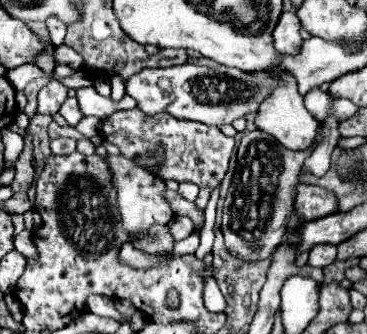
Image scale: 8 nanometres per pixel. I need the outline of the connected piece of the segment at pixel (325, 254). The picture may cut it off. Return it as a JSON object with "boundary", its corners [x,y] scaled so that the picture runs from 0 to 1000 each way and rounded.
{"boundary":[[[856,734],[845,751],[839,787],[850,799],[888,799],[888,793],[910,787],[910,775],[916,775],[916,740],[910,734]]]}

